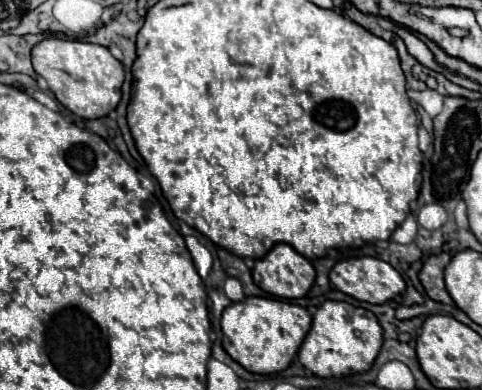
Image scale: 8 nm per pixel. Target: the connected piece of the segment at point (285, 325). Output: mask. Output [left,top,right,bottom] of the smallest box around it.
[223,296,309,374]

